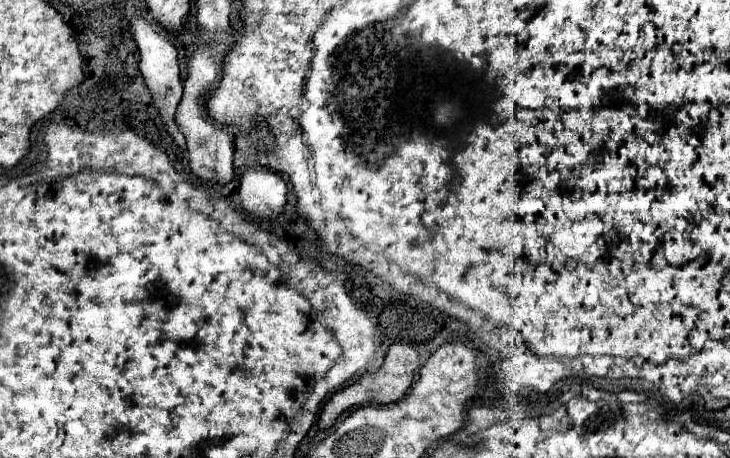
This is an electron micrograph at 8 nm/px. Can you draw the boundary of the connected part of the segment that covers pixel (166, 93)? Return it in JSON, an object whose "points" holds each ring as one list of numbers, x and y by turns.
{"points":[[136,18,132,20,132,34,136,38,136,44,140,48,140,54,142,54,142,60,140,60,140,72,144,76,144,84,148,86,150,94,152,94,152,100,154,100,154,106,156,110,160,112,160,118,164,120,166,124,166,130,168,134,174,138,174,142,186,150,186,140,182,136,182,132,178,130,176,122,174,122,174,114,176,114,176,108,178,108,178,102,182,100,182,80,180,80,180,70,178,70,178,52,176,48,172,46,172,42,162,34,162,32,156,32,152,24,148,24,146,20,142,18]]}

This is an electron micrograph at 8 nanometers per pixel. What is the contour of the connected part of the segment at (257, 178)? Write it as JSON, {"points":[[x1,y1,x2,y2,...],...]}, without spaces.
{"points":[[248,168,240,180,240,200,248,212,276,218,286,204,286,182,268,168]]}

